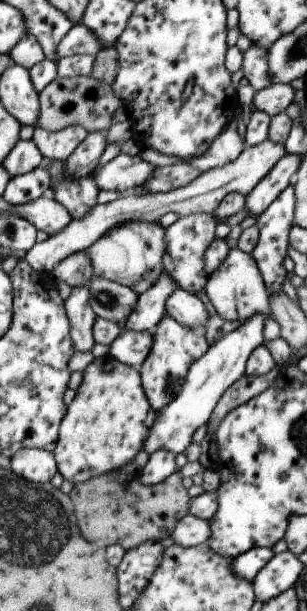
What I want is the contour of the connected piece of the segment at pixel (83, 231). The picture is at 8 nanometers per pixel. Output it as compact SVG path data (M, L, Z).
M265 139L259 144L254 144L241 151L241 154L219 168L211 168L201 171L195 180L189 184L173 188L169 192L148 193L143 196L125 196L116 198L106 204L96 204L83 218L71 219L61 232L48 236L41 243L35 243L29 250L22 254L24 261L35 272L44 272L49 275L52 268L70 254L85 250L94 240L97 240L104 232L118 224L130 220L157 221L166 212L175 212L179 217L197 214L213 214L215 208L223 197L229 192L239 192L245 196L270 170L277 161L285 154L283 144L271 142Z

